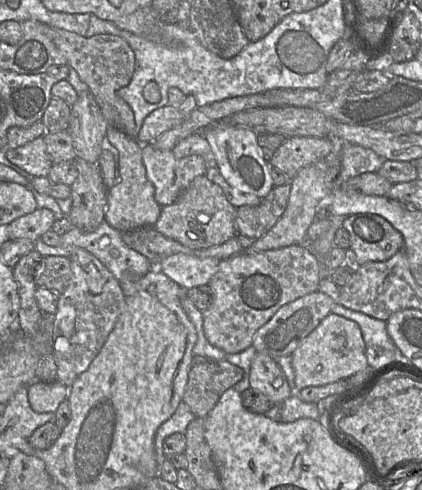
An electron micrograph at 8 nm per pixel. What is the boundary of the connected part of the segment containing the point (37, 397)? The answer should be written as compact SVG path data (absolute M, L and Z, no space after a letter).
M33 381L28 386L28 401L37 413L55 412L68 396L68 387L58 381Z

